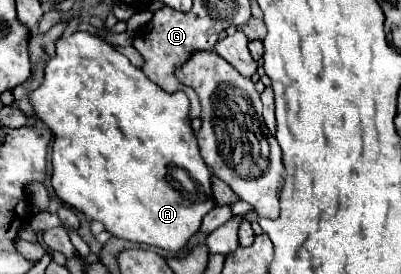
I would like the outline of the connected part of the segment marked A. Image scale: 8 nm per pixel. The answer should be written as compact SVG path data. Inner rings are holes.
M75 32L69 38L59 38L55 42L55 56L51 60L47 60L43 72L45 72L43 82L37 90L33 90L29 94L29 102L35 110L35 116L41 118L43 124L53 132L53 178L51 178L51 186L53 186L57 198L63 200L65 204L69 204L71 208L83 212L85 216L101 222L105 226L105 230L117 238L139 242L139 244L149 244L149 246L159 246L159 248L171 250L171 252L183 248L187 244L187 240L199 230L203 216L215 206L213 196L211 196L211 180L209 180L211 172L207 170L207 166L199 154L197 140L191 132L191 124L187 118L189 98L183 92L167 94L165 90L155 86L155 82L151 82L143 74L143 70L135 68L119 50L115 50L105 40L101 40L99 36L89 34L89 32Z

